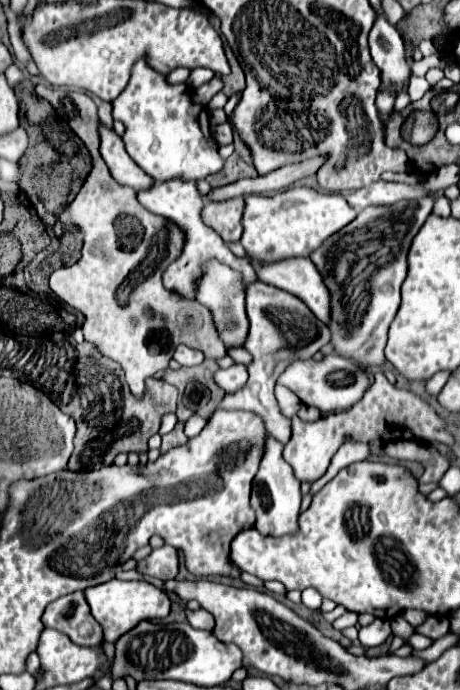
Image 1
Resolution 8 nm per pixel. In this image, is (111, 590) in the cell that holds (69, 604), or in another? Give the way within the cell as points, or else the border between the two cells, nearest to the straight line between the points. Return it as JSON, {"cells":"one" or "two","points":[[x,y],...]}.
{"cells":"two","points":[[84,590],[85,598],[88,602],[92,617],[94,617],[94,619],[96,619],[96,621],[98,621],[98,623],[102,626],[103,638]]}

